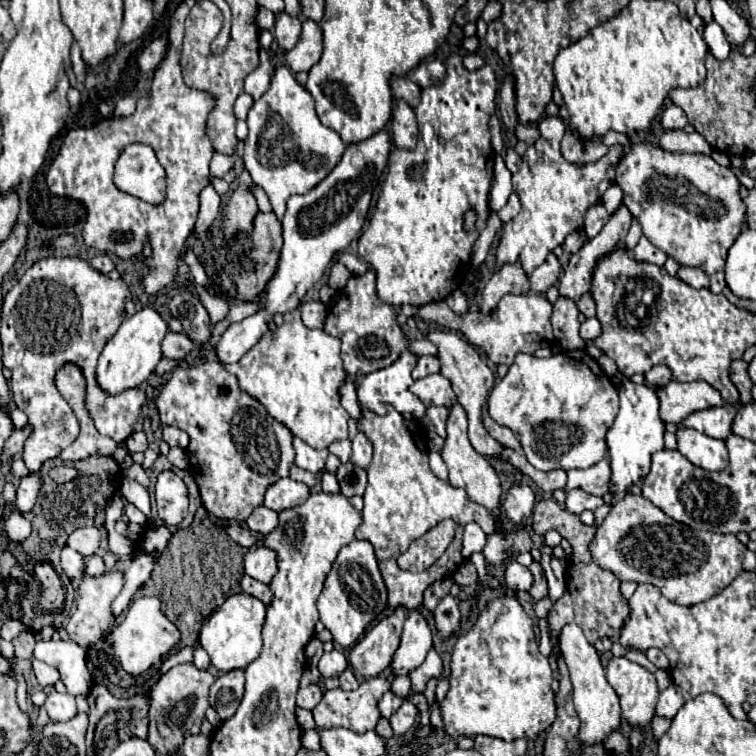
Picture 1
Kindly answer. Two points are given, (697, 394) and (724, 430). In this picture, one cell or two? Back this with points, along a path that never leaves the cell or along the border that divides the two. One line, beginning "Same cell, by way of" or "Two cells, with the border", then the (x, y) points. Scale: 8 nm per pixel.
Two cells, with the border (681, 424), (693, 412), (706, 410), (713, 406), (722, 406), (724, 403)

